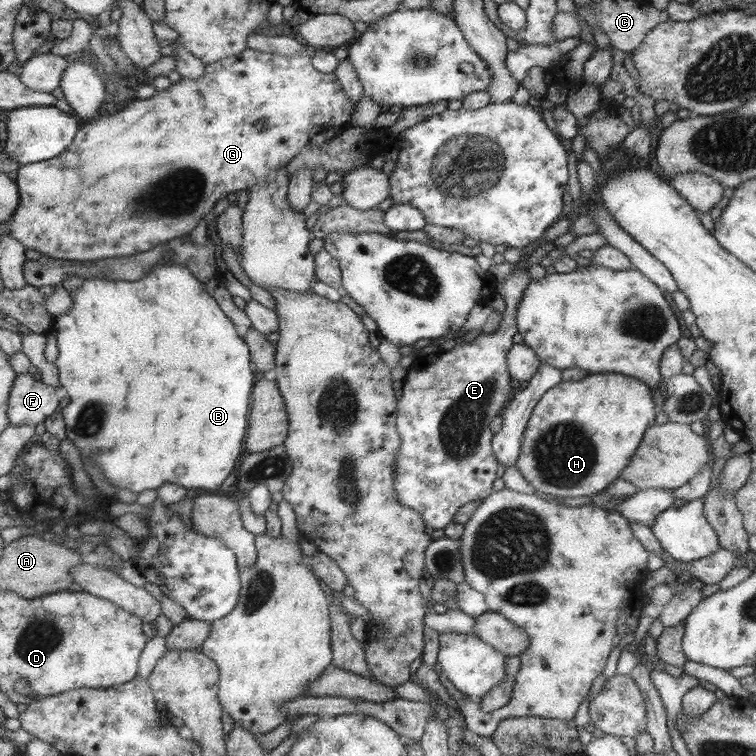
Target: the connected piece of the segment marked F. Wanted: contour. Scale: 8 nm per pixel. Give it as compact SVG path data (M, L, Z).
M32 374L17 377L9 401L11 426L37 426L59 410L57 390Z

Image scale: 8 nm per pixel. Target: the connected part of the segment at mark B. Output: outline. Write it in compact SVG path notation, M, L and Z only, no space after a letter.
M165 264L161 266L153 266L151 268L153 272L149 272L147 276L143 276L141 280L137 282L113 282L113 280L107 280L107 278L85 278L82 282L82 285L79 288L76 288L71 291L73 295L73 308L61 316L55 317L54 328L57 330L57 346L59 350L58 358L56 359L57 368L59 368L60 373L60 385L66 389L66 394L68 395L68 404L61 409L65 422L67 425L67 436L68 439L80 450L82 459L88 458L93 462L93 466L99 470L101 476L107 478L109 484L116 489L128 490L138 494L143 492L143 490L156 490L161 486L161 484L177 484L186 490L191 489L205 489L213 490L213 488L221 487L221 482L227 478L227 474L233 470L237 458L239 458L239 452L241 452L241 442L243 442L243 436L245 436L245 422L247 422L247 404L249 404L249 394L253 394L251 386L253 386L253 374L249 370L249 352L247 352L247 344L243 342L243 338L235 334L235 328L231 321L223 314L223 311L219 308L218 304L213 302L213 298L209 294L203 292L201 288L201 282L187 268L181 266L174 266L171 264Z

